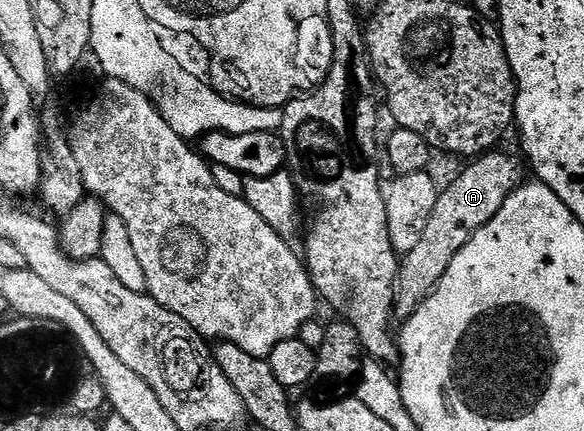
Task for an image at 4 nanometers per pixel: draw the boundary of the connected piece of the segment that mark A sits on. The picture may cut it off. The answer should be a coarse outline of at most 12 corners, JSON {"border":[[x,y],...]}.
{"border":[[490,149],[444,184],[397,268],[408,317],[469,236],[526,178]]}

